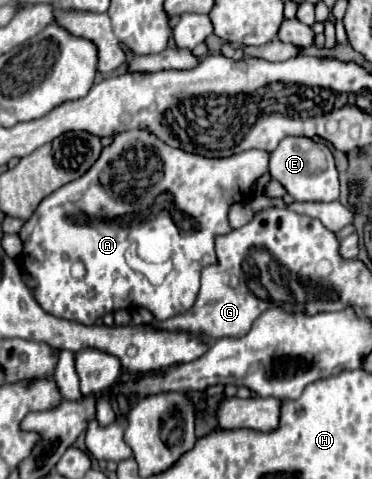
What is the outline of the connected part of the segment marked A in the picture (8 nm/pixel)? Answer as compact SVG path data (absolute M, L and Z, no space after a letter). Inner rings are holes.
M131 130L131 132L123 132L115 136L115 142L109 148L103 148L99 160L93 164L93 168L83 174L79 180L73 180L69 184L65 184L63 188L55 190L53 194L49 194L35 210L35 214L25 222L23 230L19 232L21 240L23 240L23 254L21 254L21 264L27 268L27 272L31 274L31 286L35 288L35 300L39 302L39 306L47 312L53 314L55 318L63 318L63 320L71 320L71 322L79 322L85 326L95 324L97 320L101 320L105 314L115 312L115 310L127 310L133 306L139 308L147 308L155 320L167 320L171 316L183 314L187 312L197 298L199 292L199 274L205 266L217 264L217 256L215 256L215 236L223 236L227 232L231 232L231 224L229 224L229 210L233 204L237 202L247 202L251 196L251 186L255 184L257 178L261 178L267 172L269 166L269 154L263 150L251 150L251 152L241 152L229 158L203 158L197 154L187 154L183 150L171 148L165 142L157 140L153 134L145 132L145 130ZM81 260L87 268L87 274L83 280L75 280L71 276L71 264Z

